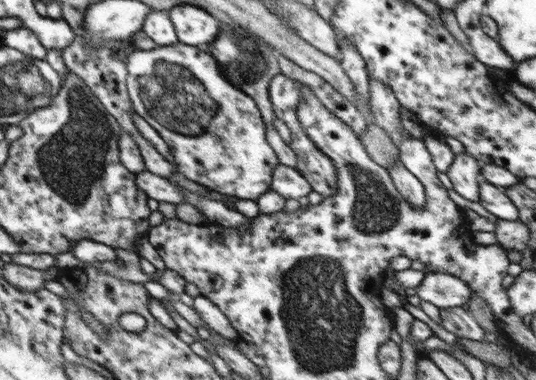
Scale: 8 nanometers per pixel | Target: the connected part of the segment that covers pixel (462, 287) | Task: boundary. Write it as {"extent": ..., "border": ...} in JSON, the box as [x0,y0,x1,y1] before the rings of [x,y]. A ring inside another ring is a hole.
{"extent":[416,272,471,312],"border":[[[428,272],[416,287],[418,297],[429,301],[448,312],[449,308],[460,308],[470,300],[471,287],[455,275],[444,272]]]}

